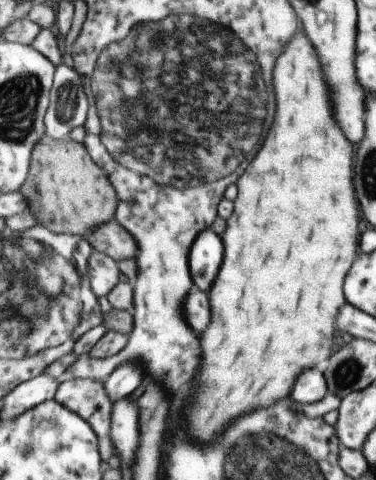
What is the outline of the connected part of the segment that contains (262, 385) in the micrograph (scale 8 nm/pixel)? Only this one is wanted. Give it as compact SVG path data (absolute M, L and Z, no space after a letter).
M297 34L297 38L293 38L293 46L289 46L289 50L285 50L285 58L281 58L281 62L277 62L277 70L273 70L271 74L273 78L273 90L275 90L275 120L271 124L271 130L261 146L261 150L257 152L257 158L251 160L251 166L239 176L237 180L237 198L233 200L235 208L233 214L227 220L227 228L221 236L223 240L223 262L221 268L217 272L217 280L215 286L211 290L211 306L213 306L213 320L211 326L203 332L201 336L201 348L205 358L201 360L201 370L197 372L197 394L193 396L193 402L189 402L189 410L185 412L185 432L191 440L197 440L201 444L209 444L215 442L213 438L217 438L217 434L221 434L235 418L257 410L257 408L267 408L273 406L277 400L290 397L289 390L295 382L295 378L299 376L301 370L313 368L315 364L327 360L331 357L331 346L333 346L333 332L335 332L335 316L339 312L339 306L343 306L343 278L349 270L349 266L353 264L353 258L357 256L357 222L359 222L359 208L357 202L353 198L353 184L351 184L351 144L345 140L345 136L341 134L339 126L335 124L333 116L331 116L331 106L329 106L329 92L327 86L323 82L321 76L321 66L317 60L317 54L313 50L313 46L309 44L307 38L303 38Z

